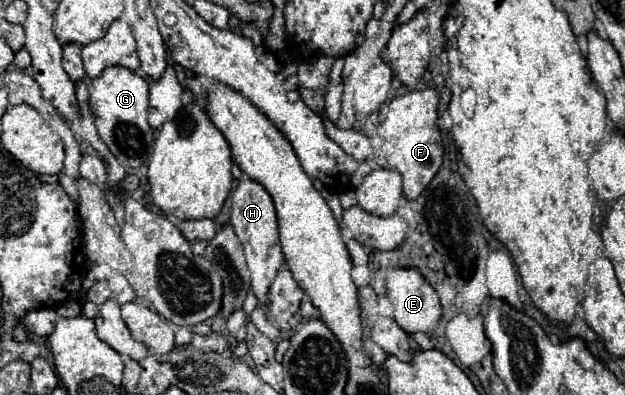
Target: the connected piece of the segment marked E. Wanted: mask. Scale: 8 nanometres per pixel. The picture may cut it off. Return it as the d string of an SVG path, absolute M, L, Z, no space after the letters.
M393 269L387 275L387 295L377 302L377 313L395 319L405 333L429 333L431 325L443 317L437 291L425 283L419 269Z

